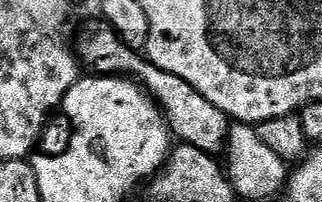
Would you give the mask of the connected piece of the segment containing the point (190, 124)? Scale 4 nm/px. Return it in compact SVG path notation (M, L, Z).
M99 25L93 31L84 31L80 40L75 40L74 50L83 66L97 75L119 75L140 84L147 94L156 100L156 106L164 113L171 134L180 143L194 145L194 149L202 149L202 153L216 157L221 154L228 137L230 120L218 109L218 105L210 105L190 81L182 81L182 77L174 77L174 73L166 73L166 69L158 69L141 52L130 49L117 37L116 32L107 25Z

